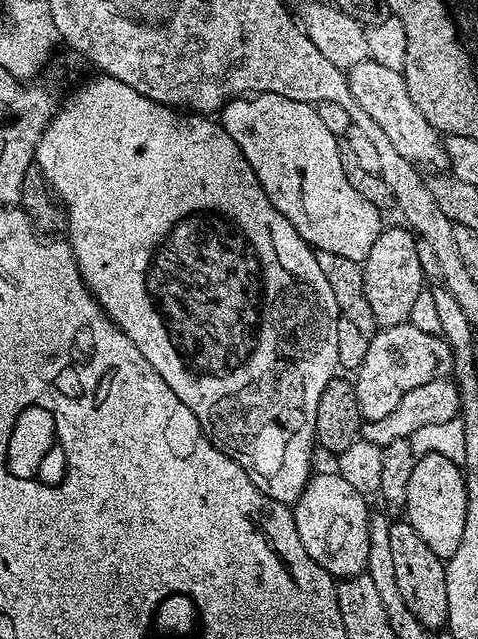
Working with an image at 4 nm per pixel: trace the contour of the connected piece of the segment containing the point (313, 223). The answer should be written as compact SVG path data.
M260 93L237 98L226 102L220 113L222 128L236 139L236 147L248 159L256 179L260 179L260 187L264 187L264 195L296 227L296 231L315 250L331 253L332 255L344 255L344 259L352 259L356 262L365 261L362 249L372 251L372 243L382 234L384 222L383 214L352 183L346 174L346 161L344 153L338 150L339 138L324 127L320 120L317 108L308 103L300 103L296 99L284 99L284 95L275 93Z

